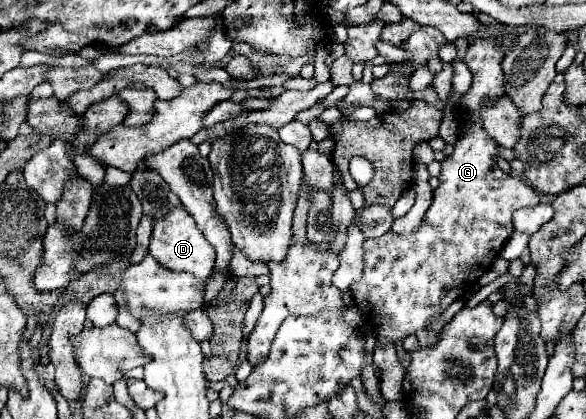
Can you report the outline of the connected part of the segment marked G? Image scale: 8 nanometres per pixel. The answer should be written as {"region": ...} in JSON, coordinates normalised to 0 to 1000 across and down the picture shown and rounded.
{"region":[[[812,93],[792,136],[792,150],[802,160],[809,189],[805,208],[795,227],[778,232],[768,227],[768,241],[778,260],[795,265],[809,298],[799,317],[785,317],[775,365],[754,384],[754,413],[747,422],[751,442],[741,456],[737,489],[727,504],[727,518],[720,523],[720,537],[713,542],[713,556],[706,566],[666,566],[666,551],[645,570],[625,570],[621,575],[621,652],[618,666],[597,685],[604,723],[611,728],[621,766],[638,785],[642,804],[648,814],[686,814],[696,800],[706,800],[710,790],[730,785],[737,766],[744,766],[768,723],[785,714],[792,699],[799,699],[816,666],[836,642],[840,623],[853,613],[860,580],[874,561],[874,513],[877,504],[891,494],[911,494],[922,484],[918,461],[894,437],[891,427],[881,427],[867,413],[860,413],[846,389],[843,375],[850,370],[846,337],[836,332],[836,322],[826,313],[819,289],[819,260],[829,241],[843,241],[853,227],[860,227],[860,174],[857,174],[857,117],[850,103],[833,93]]]}

